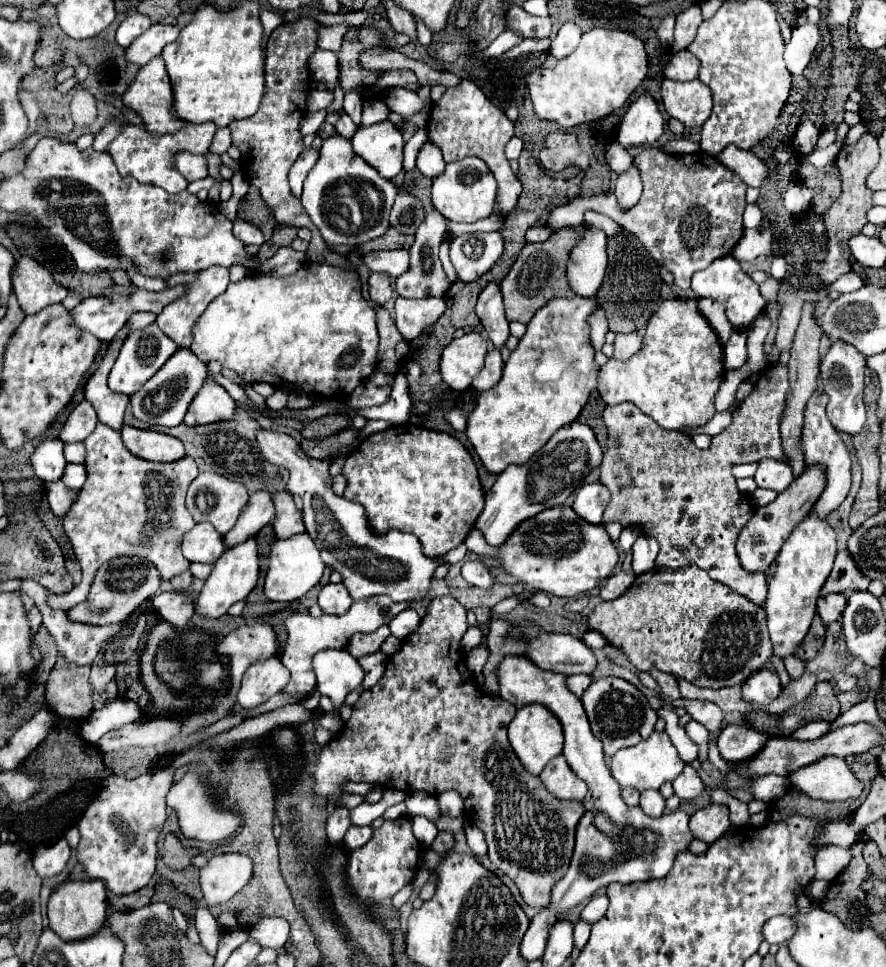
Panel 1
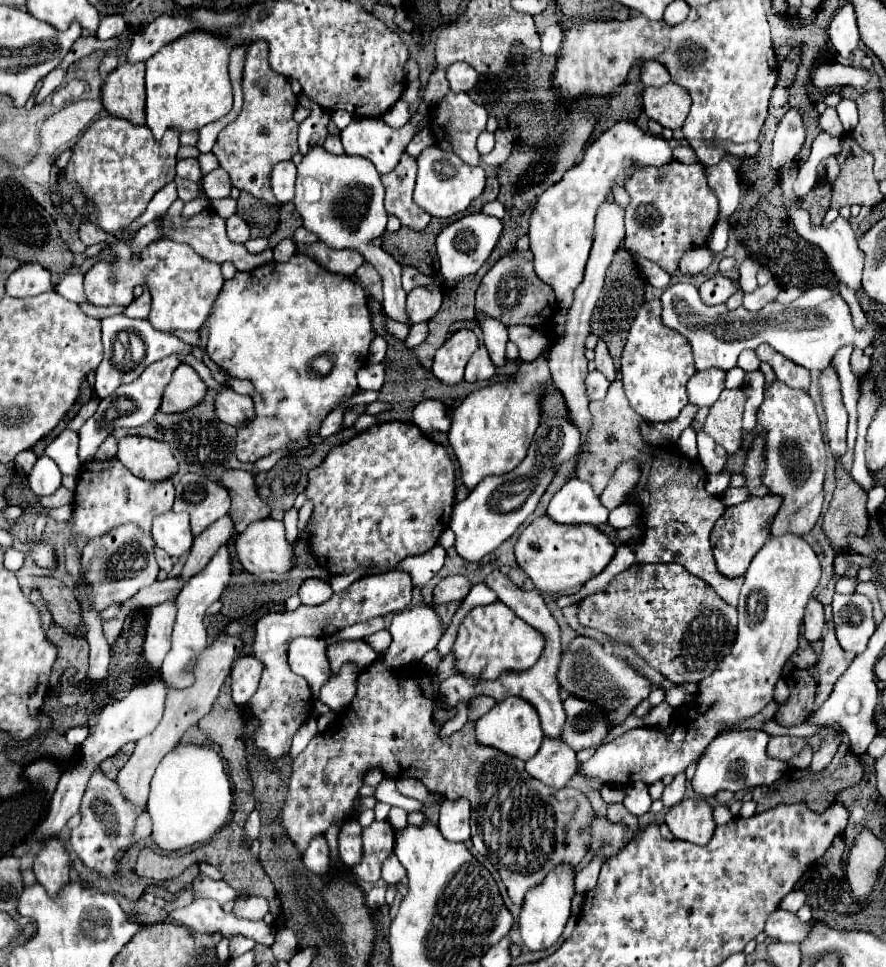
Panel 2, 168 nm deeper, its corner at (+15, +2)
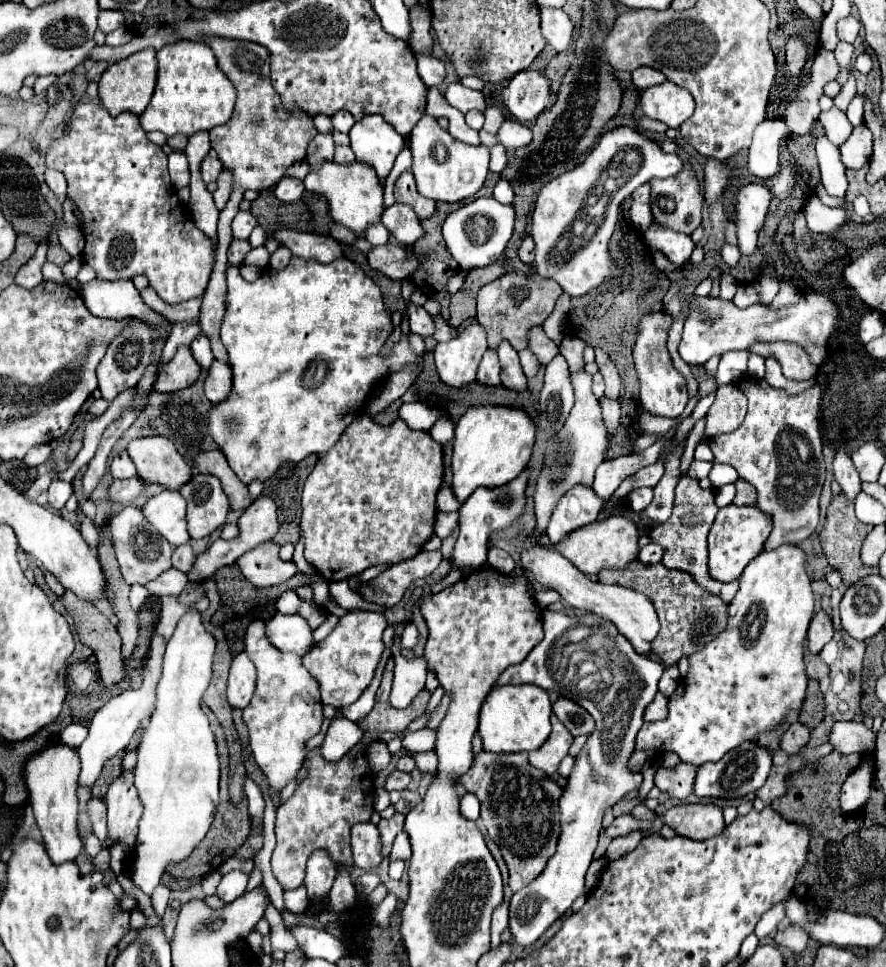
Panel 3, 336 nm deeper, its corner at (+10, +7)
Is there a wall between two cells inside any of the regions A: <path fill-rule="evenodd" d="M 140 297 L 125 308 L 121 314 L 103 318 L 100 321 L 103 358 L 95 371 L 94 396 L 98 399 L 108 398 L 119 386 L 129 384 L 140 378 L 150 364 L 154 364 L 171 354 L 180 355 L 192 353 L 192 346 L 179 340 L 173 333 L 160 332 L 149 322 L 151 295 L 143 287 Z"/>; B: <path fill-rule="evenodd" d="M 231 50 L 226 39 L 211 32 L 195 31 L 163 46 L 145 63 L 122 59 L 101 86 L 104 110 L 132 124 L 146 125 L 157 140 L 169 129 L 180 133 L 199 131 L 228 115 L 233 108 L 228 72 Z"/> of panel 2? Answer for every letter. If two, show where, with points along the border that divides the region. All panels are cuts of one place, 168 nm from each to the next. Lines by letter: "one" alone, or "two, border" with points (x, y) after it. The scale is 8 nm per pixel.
A: two, border (121, 313), (136, 319), (147, 319)
B: two, border (145, 63), (144, 94), (145, 124)

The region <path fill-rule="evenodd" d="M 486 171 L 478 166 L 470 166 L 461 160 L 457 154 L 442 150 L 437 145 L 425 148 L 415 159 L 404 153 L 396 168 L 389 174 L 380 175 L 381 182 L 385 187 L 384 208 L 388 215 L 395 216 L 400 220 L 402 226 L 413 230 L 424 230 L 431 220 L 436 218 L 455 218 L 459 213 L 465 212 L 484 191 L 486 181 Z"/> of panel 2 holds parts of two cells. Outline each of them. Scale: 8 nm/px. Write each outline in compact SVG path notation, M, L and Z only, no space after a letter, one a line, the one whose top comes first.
M437 145L425 148L416 158L416 186L413 193L415 203L425 209L432 217L455 218L465 212L484 191L486 171L478 166L470 166L457 154L442 150Z
M404 153L396 168L380 177L386 191L384 208L388 215L399 219L402 226L420 231L429 225L432 216L425 209L421 209L413 199L416 174L415 157Z

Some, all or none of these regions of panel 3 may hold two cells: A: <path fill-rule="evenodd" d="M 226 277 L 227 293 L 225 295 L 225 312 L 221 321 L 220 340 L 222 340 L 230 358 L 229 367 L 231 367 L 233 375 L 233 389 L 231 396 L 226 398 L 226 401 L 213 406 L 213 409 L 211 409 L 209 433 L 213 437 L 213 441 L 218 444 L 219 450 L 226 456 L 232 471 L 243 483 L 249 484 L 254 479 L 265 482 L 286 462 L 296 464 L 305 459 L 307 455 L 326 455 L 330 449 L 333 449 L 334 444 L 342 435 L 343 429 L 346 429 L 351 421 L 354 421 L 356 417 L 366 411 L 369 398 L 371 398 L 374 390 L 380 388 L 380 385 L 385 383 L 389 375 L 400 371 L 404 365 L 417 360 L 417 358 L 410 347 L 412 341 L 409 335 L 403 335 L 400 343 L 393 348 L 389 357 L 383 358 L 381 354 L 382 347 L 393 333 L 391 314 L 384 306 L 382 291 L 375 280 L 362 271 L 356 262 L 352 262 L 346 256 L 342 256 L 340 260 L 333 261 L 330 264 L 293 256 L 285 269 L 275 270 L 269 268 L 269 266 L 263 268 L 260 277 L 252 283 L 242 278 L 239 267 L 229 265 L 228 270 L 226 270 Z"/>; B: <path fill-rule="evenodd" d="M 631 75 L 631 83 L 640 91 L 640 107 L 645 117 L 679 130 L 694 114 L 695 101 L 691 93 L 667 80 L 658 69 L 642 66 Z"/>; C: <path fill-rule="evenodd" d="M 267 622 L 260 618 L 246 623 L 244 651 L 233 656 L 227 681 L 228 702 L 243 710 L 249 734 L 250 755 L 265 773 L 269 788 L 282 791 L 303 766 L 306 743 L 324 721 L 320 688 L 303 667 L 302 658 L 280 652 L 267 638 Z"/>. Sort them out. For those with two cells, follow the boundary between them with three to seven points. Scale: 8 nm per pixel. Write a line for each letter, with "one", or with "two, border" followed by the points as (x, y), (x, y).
A: one
B: two, border (667, 80), (648, 86), (640, 91)
C: two, border (244, 650), (256, 669), (256, 681), (253, 694), (243, 709)

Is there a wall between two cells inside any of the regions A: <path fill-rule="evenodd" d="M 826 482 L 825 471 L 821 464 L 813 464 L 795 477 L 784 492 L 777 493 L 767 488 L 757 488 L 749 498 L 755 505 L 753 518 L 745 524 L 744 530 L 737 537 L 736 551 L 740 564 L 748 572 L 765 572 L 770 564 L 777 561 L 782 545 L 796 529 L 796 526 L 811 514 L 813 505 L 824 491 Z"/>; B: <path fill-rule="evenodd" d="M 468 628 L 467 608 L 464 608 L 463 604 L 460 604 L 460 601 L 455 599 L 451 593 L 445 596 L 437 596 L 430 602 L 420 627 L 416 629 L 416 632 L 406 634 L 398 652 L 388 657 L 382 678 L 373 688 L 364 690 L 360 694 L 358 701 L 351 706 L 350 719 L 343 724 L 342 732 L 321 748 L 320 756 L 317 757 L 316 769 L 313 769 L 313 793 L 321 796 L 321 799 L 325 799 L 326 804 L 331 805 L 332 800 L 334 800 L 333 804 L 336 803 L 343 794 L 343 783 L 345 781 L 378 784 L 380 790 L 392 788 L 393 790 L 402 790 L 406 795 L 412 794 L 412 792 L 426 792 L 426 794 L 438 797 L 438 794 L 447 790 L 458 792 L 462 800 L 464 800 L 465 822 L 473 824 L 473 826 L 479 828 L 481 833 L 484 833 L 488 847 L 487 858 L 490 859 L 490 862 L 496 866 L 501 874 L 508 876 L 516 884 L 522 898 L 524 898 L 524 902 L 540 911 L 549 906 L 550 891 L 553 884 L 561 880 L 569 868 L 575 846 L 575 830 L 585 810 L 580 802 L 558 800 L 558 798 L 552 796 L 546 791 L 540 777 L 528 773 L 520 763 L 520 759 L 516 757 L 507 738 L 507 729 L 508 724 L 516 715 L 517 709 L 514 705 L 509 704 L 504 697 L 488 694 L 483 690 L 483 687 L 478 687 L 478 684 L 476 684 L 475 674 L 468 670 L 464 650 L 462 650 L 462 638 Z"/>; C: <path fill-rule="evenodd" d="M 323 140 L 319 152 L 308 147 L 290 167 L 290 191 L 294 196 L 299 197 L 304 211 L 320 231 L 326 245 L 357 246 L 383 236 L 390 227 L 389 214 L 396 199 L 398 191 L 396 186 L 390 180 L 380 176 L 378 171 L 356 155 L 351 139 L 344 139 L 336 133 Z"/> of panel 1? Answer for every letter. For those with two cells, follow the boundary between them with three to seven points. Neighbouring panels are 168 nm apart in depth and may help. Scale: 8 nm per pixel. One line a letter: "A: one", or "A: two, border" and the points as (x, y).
A: two, border (778, 493), (769, 503), (755, 507)
B: one
C: two, border (319, 152), (315, 163), (302, 182), (300, 197)

